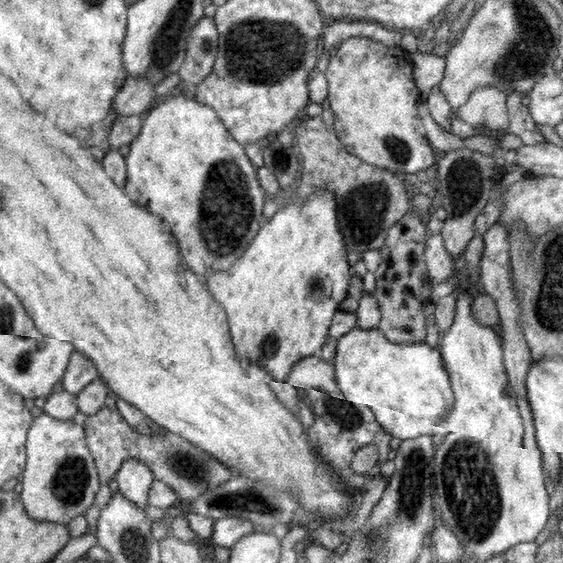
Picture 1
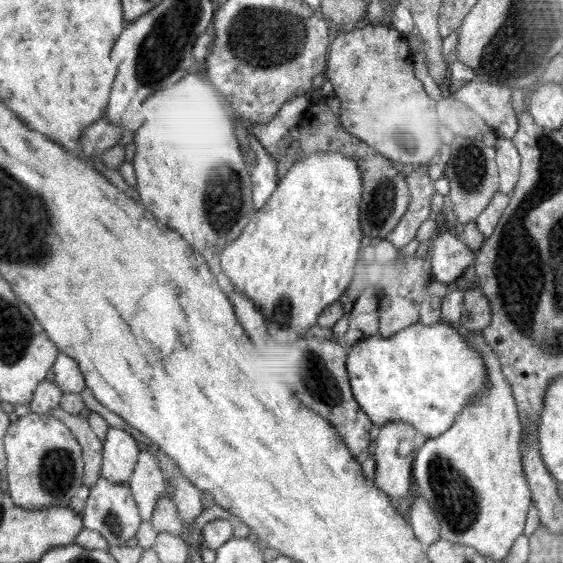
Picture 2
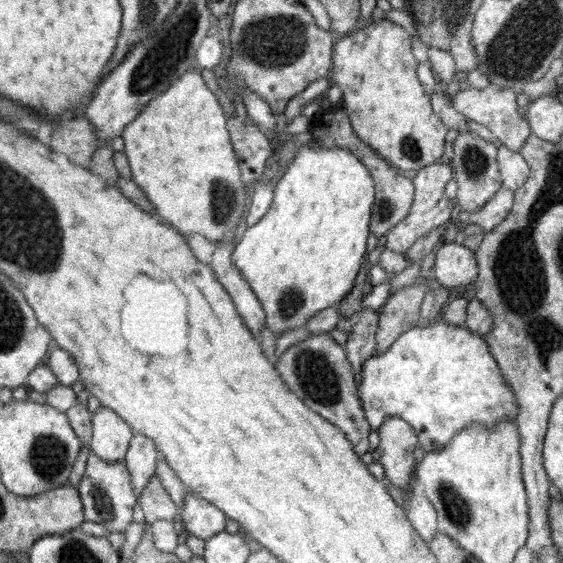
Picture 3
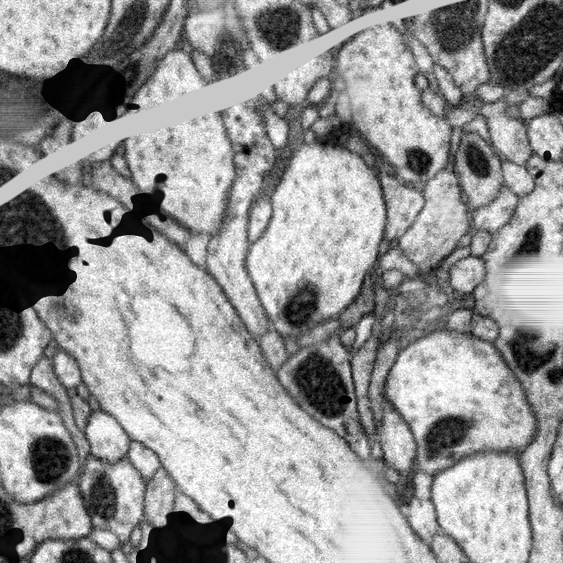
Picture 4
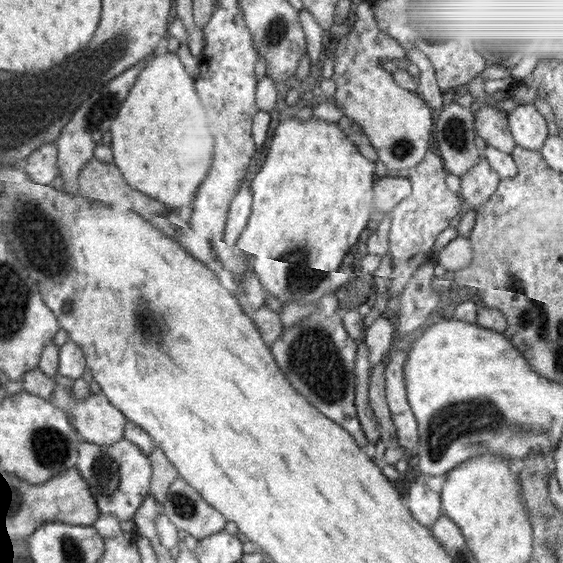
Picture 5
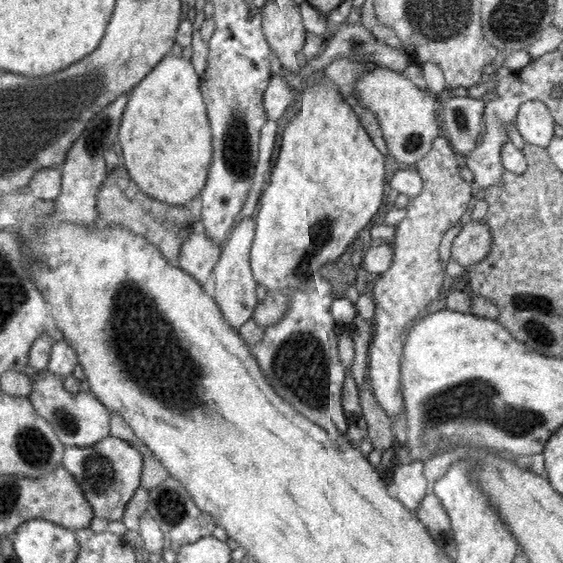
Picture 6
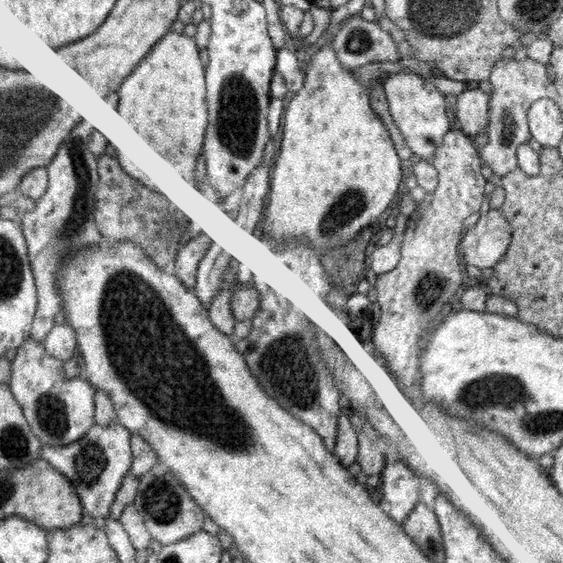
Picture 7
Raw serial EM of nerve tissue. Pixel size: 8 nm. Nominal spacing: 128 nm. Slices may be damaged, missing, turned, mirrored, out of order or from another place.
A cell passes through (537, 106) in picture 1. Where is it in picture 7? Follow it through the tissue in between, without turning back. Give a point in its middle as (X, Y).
(547, 126)

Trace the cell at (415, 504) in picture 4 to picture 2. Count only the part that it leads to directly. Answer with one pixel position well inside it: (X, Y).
(426, 527)

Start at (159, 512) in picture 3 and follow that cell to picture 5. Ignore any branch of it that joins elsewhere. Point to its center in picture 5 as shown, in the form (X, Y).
(163, 473)

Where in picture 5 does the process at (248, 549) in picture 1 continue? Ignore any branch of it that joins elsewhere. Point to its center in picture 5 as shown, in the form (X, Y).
(220, 550)

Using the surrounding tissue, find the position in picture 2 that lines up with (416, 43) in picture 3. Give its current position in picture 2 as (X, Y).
(412, 36)

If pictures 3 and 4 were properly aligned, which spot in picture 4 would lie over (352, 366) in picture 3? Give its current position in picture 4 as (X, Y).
(359, 380)

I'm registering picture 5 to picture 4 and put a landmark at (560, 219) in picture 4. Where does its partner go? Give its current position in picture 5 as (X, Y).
(544, 206)

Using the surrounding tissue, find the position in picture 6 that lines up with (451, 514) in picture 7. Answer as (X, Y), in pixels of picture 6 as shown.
(455, 500)

